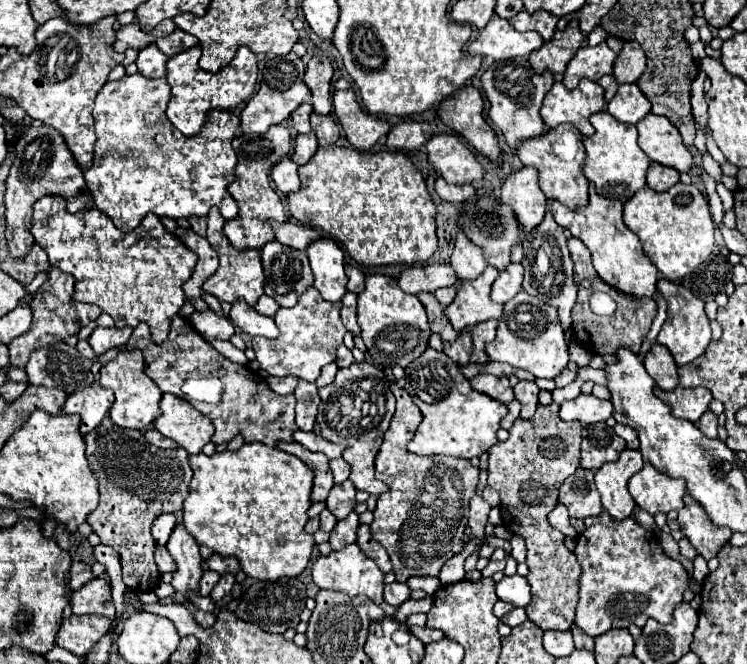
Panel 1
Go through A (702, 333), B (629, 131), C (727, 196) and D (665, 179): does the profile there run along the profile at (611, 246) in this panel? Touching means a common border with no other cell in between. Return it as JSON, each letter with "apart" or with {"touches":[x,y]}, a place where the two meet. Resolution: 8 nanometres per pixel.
{"A":{"touches":[656,286]},"B":{"touches":[605,196]},"C":"apart","D":"apart"}

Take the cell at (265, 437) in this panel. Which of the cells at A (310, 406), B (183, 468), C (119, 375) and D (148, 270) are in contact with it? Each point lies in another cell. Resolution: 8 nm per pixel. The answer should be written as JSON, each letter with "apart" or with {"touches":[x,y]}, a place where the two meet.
{"A":{"touches":[294,412]},"B":"apart","C":{"touches":[143,368]},"D":{"touches":[150,333]}}

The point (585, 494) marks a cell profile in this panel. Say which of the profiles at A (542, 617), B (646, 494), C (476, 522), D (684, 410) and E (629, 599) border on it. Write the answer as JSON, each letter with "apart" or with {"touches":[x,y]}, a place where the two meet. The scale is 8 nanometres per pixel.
{"A":{"touches":[563,482]},"B":"apart","C":"apart","D":"apart","E":{"touches":[593,515]}}

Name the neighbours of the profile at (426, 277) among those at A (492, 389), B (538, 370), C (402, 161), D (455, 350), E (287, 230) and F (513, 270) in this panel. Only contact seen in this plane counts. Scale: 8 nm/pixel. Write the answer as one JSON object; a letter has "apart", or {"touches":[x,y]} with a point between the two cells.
{"A":"apart","B":"apart","C":{"touches":[416,264]},"D":"apart","E":"apart","F":"apart"}

